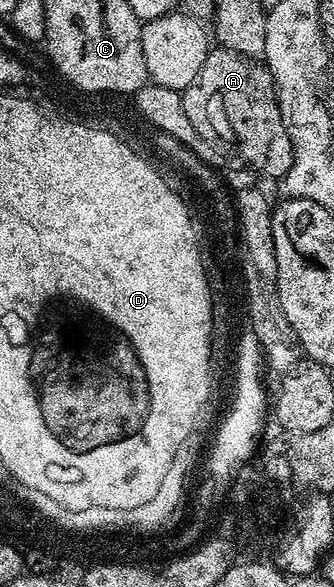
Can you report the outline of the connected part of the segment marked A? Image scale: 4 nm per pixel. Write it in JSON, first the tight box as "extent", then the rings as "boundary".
{"extent":[182,46,294,181],"boundary":[[[221,46],[213,47],[202,62],[202,70],[198,70],[198,78],[182,95],[186,118],[202,138],[234,150],[249,169],[261,172],[260,176],[269,181],[279,181],[288,173],[294,150],[267,64]]]}

